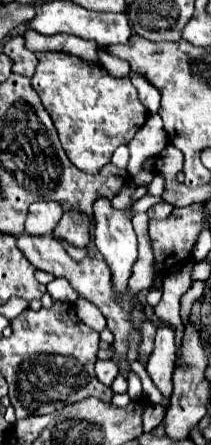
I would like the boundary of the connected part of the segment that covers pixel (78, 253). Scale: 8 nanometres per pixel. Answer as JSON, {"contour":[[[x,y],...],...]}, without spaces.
{"contour":[[[56,239],[56,241],[64,247],[64,251],[68,251],[68,255],[70,255],[72,259],[82,261],[82,259],[86,259],[86,257],[88,257],[86,247],[72,247],[72,243],[64,243],[64,239]]]}

